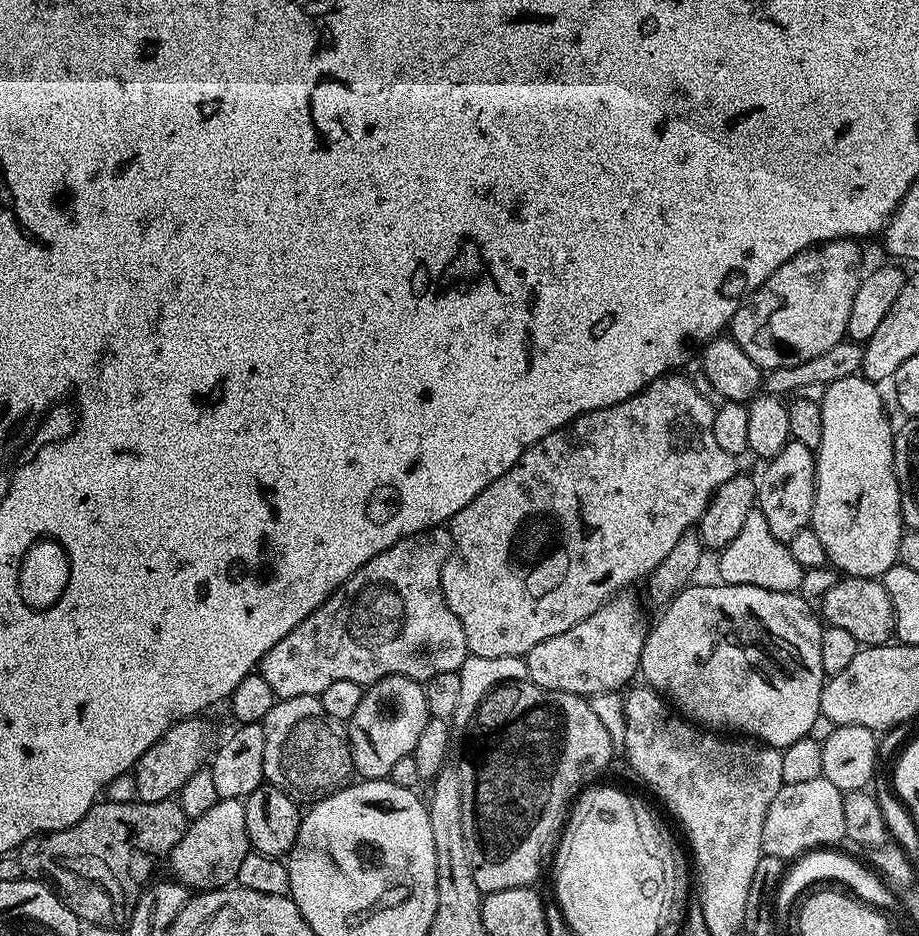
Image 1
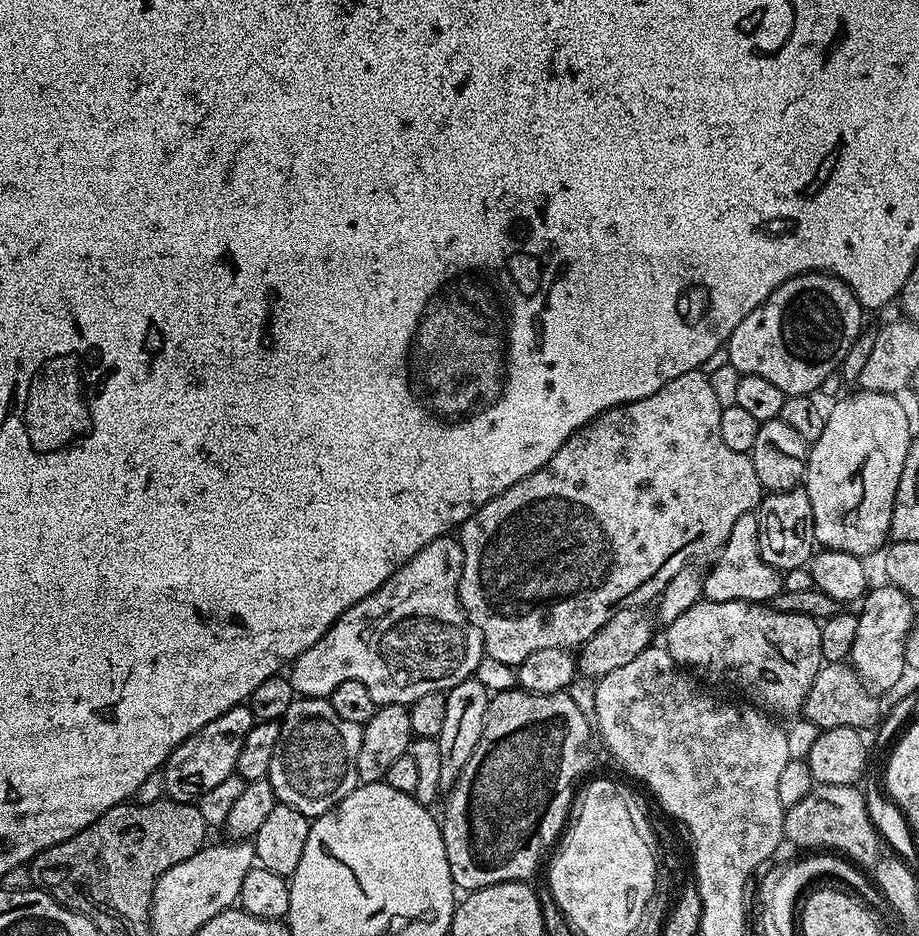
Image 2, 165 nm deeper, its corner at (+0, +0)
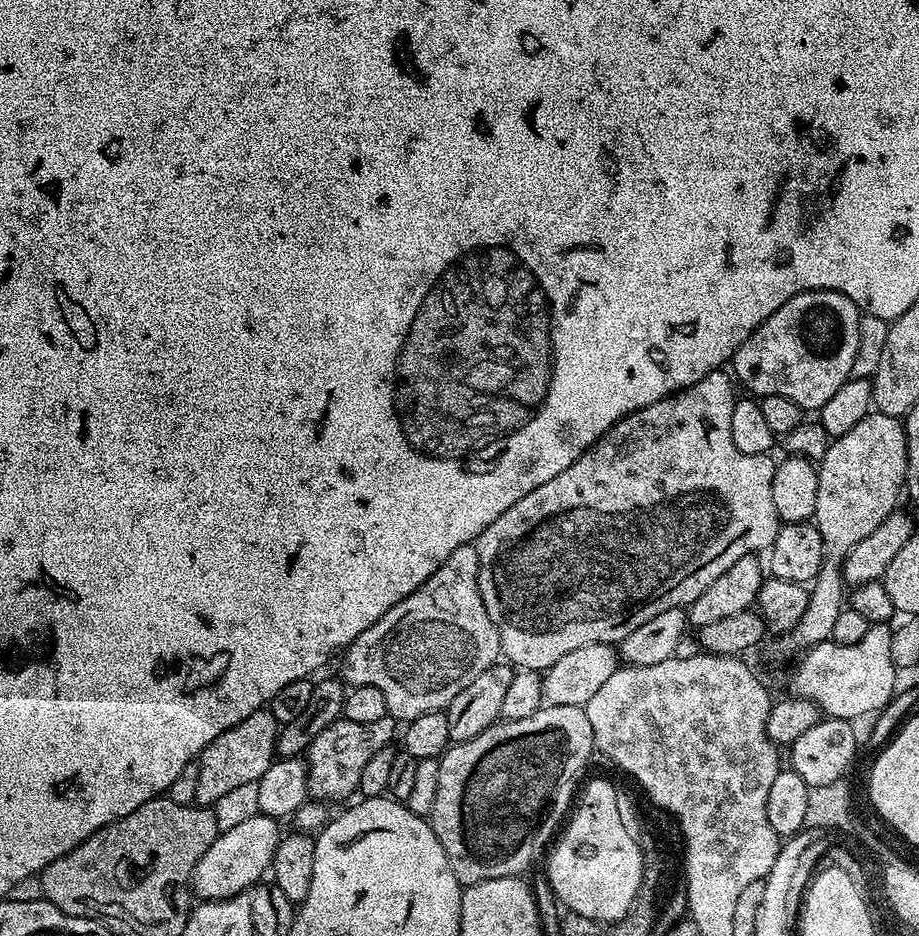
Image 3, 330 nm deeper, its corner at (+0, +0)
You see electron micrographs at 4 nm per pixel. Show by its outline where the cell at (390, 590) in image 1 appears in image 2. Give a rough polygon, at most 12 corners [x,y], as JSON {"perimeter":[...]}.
{"perimeter":[[430,542],[290,665],[411,706],[475,677],[464,551]]}

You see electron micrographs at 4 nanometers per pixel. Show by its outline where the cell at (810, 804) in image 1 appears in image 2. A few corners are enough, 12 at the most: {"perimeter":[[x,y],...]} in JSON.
{"perimeter":[[813,787],[784,814],[784,840],[832,850],[828,832],[868,832],[863,791]]}

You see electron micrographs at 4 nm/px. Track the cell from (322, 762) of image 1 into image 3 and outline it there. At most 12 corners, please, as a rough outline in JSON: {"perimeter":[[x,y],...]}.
{"perimeter":[[393,716],[335,720],[310,742],[308,790],[324,802],[360,787],[398,736]]}

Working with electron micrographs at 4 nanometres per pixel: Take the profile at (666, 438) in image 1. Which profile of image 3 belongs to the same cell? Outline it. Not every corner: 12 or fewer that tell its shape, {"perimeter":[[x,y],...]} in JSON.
{"perimeter":[[727,371],[623,416],[474,541],[507,663],[771,549]]}

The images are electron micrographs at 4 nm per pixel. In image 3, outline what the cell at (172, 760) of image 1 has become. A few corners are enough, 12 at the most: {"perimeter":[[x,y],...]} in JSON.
{"perimeter":[[261,710],[198,758],[196,804],[256,782],[277,759],[281,725]]}

